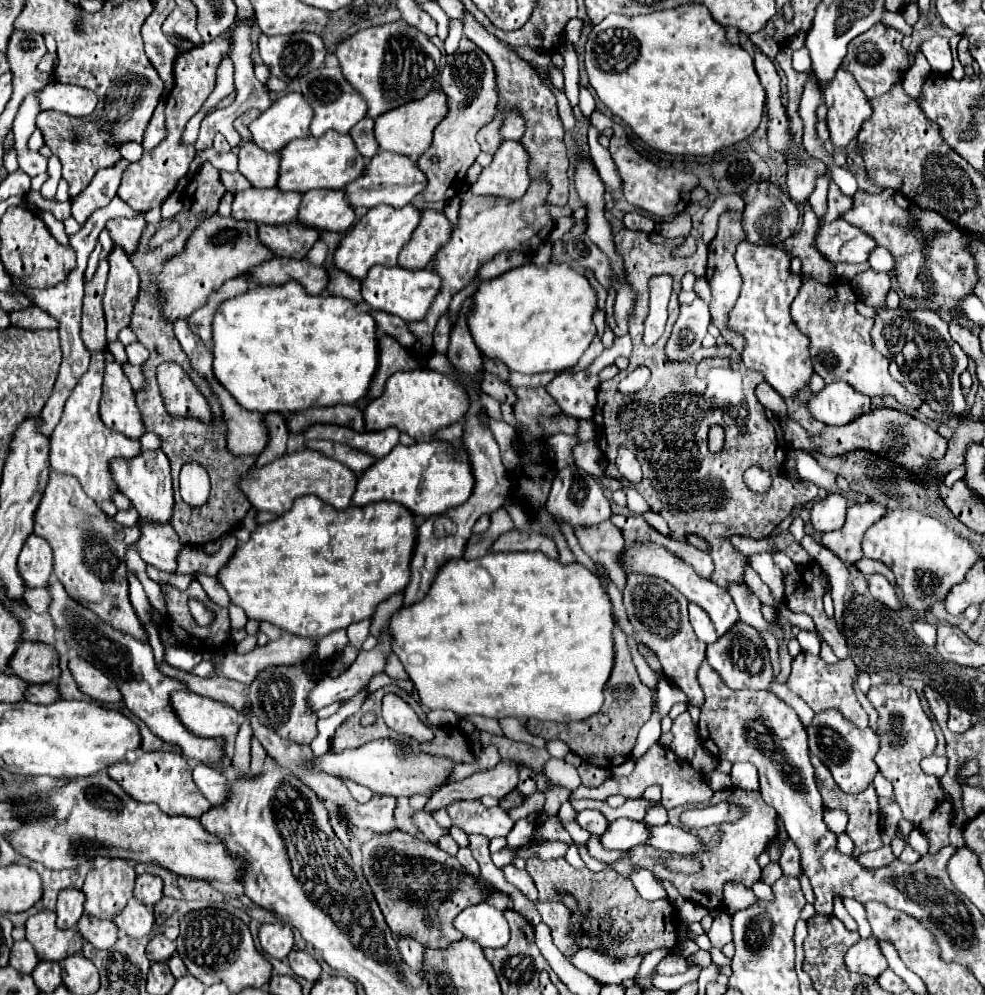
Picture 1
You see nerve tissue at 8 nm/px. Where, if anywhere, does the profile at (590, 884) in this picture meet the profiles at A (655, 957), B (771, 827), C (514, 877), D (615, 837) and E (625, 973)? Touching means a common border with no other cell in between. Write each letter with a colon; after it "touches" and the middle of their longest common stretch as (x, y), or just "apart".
A: touches (658, 948)
B: touches (606, 869)
C: touches (533, 882)
D: apart
E: touches (609, 955)

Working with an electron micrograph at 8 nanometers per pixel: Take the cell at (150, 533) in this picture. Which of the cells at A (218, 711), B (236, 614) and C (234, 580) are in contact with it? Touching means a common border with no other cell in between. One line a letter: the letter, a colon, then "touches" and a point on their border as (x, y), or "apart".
A: apart
B: apart
C: apart

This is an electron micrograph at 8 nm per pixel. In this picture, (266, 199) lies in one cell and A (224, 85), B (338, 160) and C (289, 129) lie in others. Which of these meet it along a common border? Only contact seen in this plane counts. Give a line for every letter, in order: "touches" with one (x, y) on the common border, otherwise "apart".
A: apart
B: touches (288, 191)
C: apart

